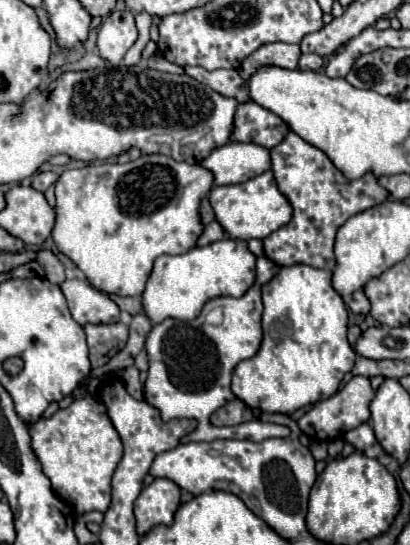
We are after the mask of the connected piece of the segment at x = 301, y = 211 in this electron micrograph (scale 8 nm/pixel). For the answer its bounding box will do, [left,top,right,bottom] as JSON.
[264,132,388,270]

